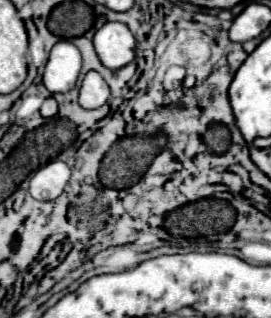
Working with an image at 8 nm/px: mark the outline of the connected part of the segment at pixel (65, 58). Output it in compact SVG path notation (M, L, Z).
M60 40L54 44L50 52L50 58L44 70L44 86L52 94L68 92L76 84L80 68L82 68L82 58L78 48L68 40Z

